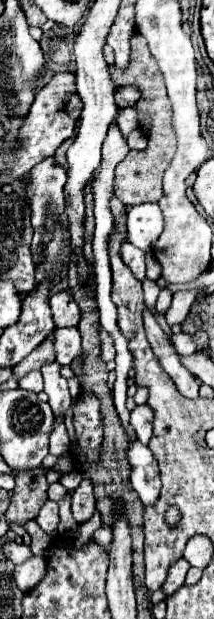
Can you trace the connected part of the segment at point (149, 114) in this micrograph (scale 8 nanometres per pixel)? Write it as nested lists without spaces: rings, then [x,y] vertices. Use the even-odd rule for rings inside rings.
[[[134,34],[134,38],[130,38],[130,48],[130,66],[126,70],[118,70],[114,64],[108,66],[108,74],[116,88],[134,86],[140,90],[140,100],[134,104],[134,108],[138,110],[140,130],[148,140],[146,150],[130,150],[128,156],[116,168],[116,198],[124,202],[126,208],[144,202],[158,202],[162,198],[162,174],[176,152],[176,136],[172,130],[172,106],[166,96],[162,72],[156,60],[152,60],[146,40],[140,34]]]

